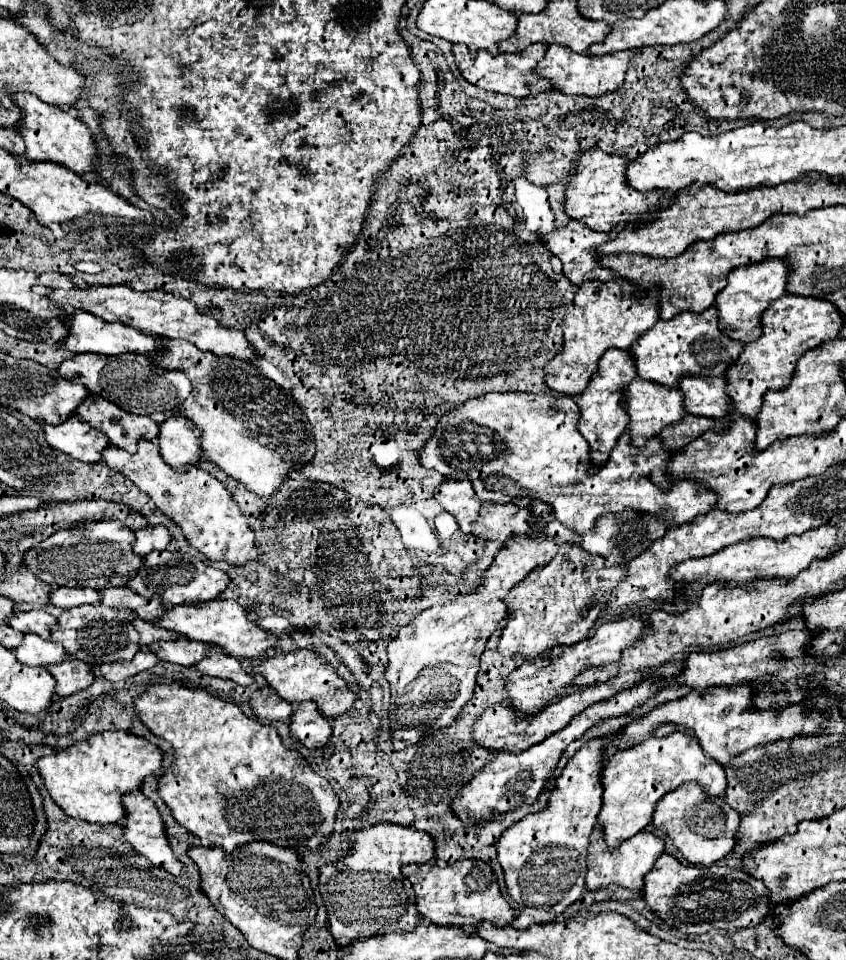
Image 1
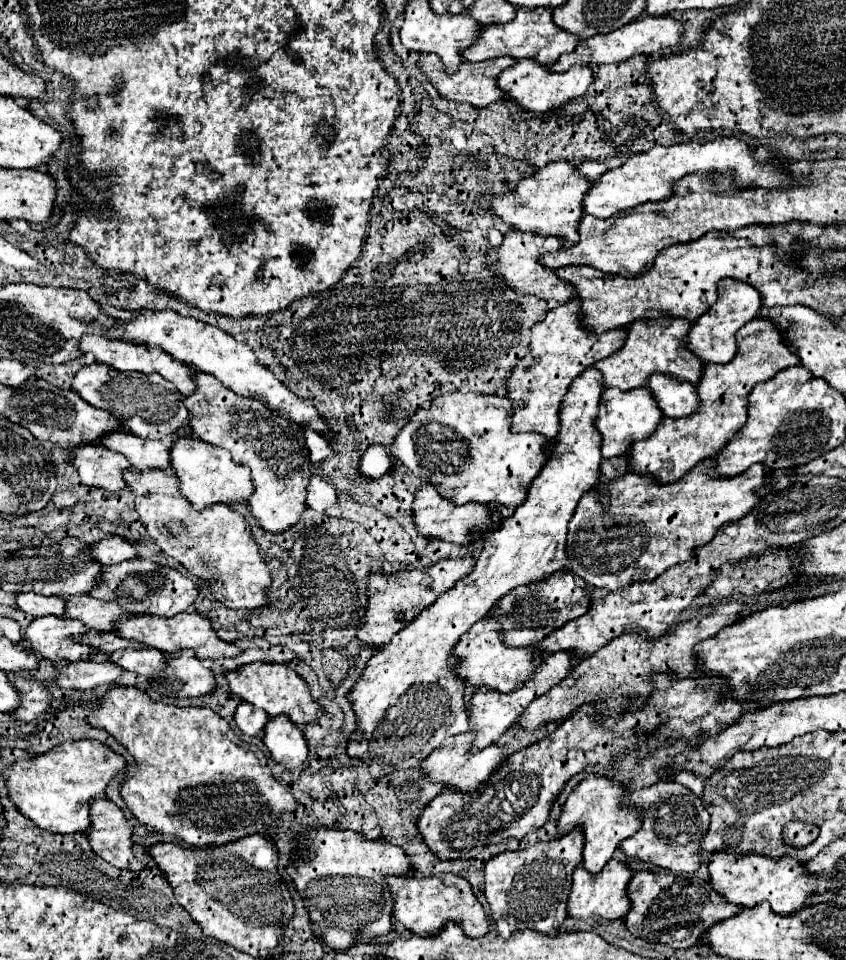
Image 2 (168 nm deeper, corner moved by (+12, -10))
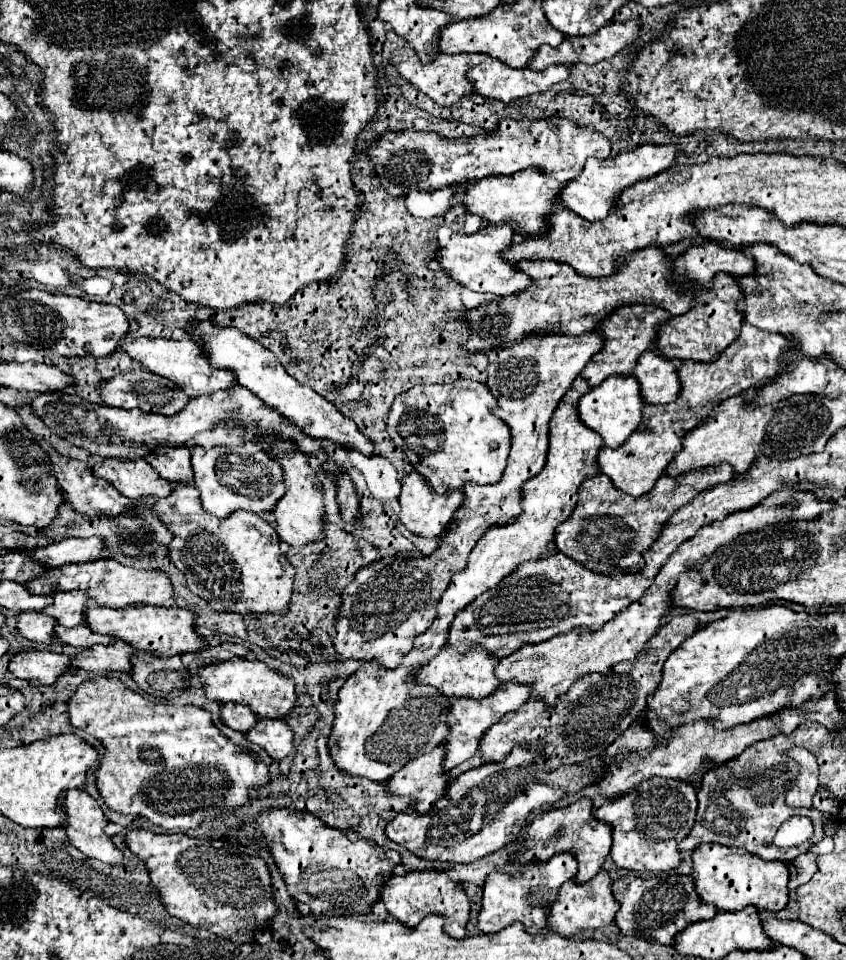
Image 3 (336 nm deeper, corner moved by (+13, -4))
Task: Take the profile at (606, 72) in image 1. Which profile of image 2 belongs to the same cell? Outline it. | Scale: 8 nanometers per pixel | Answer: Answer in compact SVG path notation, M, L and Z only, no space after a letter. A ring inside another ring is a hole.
M519 60L515 66L505 68L497 76L497 86L511 98L519 108L523 110L533 110L533 112L547 112L547 110L557 110L565 102L583 96L587 88L593 82L593 72L589 66L575 66L569 68L567 72L549 72L545 66L539 66L535 60Z

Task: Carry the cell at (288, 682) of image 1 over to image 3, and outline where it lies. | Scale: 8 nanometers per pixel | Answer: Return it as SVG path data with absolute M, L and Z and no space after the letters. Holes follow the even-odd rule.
M232 658L226 662L212 662L200 670L200 678L210 700L246 704L260 718L284 718L292 712L298 698L294 692L294 678L268 668L260 660Z

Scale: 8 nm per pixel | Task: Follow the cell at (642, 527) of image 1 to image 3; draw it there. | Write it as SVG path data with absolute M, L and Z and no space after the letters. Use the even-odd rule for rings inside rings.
M718 464L710 468L692 470L680 474L678 478L670 478L664 474L658 478L656 486L638 498L624 494L622 490L614 488L606 474L596 474L582 482L580 496L576 510L572 512L570 520L558 528L556 546L560 552L570 556L572 560L580 562L584 568L596 574L612 574L612 572L628 572L638 574L644 568L642 554L652 548L652 544L660 538L664 524L668 518L688 502L692 502L704 490L712 486L730 482L736 478L736 472L730 464Z

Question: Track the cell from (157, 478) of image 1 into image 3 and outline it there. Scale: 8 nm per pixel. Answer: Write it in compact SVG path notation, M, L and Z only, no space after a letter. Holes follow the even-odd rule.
M172 482L170 496L166 496L164 500L154 498L152 510L174 534L172 542L168 544L168 552L176 568L184 572L186 586L194 594L204 598L214 610L238 612L238 614L262 614L262 612L286 614L296 572L284 556L284 548L278 534L274 534L274 528L264 518L246 510L236 510L228 518L214 518L212 514L206 514L202 510L198 502L198 490L190 482Z

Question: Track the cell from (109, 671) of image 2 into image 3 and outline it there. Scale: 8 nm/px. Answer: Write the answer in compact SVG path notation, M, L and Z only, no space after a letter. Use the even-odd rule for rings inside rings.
M26 650L10 660L10 672L18 678L38 684L54 684L62 674L70 670L70 658L64 654Z

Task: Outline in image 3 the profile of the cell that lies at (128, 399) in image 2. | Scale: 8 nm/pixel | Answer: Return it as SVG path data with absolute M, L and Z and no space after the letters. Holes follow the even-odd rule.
M126 370L116 374L110 380L102 380L98 386L98 392L102 396L102 402L108 406L118 406L124 410L140 408L142 412L148 412L148 414L172 416L188 404L188 396L178 386L166 386L166 384L168 382L162 376L152 374L148 370Z

